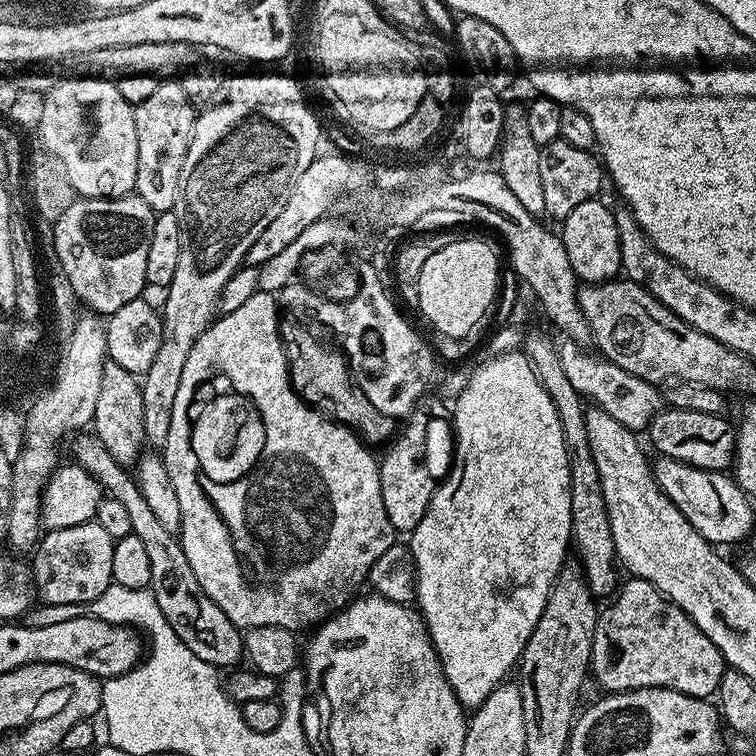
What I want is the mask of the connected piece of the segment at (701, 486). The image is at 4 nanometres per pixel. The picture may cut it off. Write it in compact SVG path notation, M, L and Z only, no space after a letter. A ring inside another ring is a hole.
M667 458L657 459L654 464L656 481L664 491L664 496L682 510L686 522L702 534L713 546L736 544L752 532L753 501L740 489L731 475L724 472L708 472L704 468L695 468L686 462Z

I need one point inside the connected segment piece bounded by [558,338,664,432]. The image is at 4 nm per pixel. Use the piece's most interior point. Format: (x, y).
(628, 399)

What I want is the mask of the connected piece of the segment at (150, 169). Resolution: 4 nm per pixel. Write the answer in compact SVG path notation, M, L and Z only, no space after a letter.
M164 78L157 83L154 94L141 104L135 105L134 126L138 130L138 178L135 195L142 197L153 210L169 207L178 185L178 176L182 174L182 162L186 162L186 150L194 130L198 112L193 102L187 97L183 83L176 78Z

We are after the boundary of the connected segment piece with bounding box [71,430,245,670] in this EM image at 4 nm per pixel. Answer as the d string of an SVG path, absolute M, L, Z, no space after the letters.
M81 430L71 440L71 459L86 469L107 495L126 506L132 535L142 538L146 555L150 558L148 587L152 589L154 598L158 598L158 607L162 609L162 614L166 614L166 622L170 622L174 634L178 634L180 641L190 646L202 662L210 662L215 668L222 670L242 660L245 650L241 629L236 628L234 622L230 622L230 618L226 618L224 611L206 594L206 590L202 590L198 578L194 578L194 570L190 570L190 561L186 558L186 550L182 550L179 535L166 530L166 526L158 522L154 510L150 510L150 502L146 502L129 469L120 465L91 431Z

